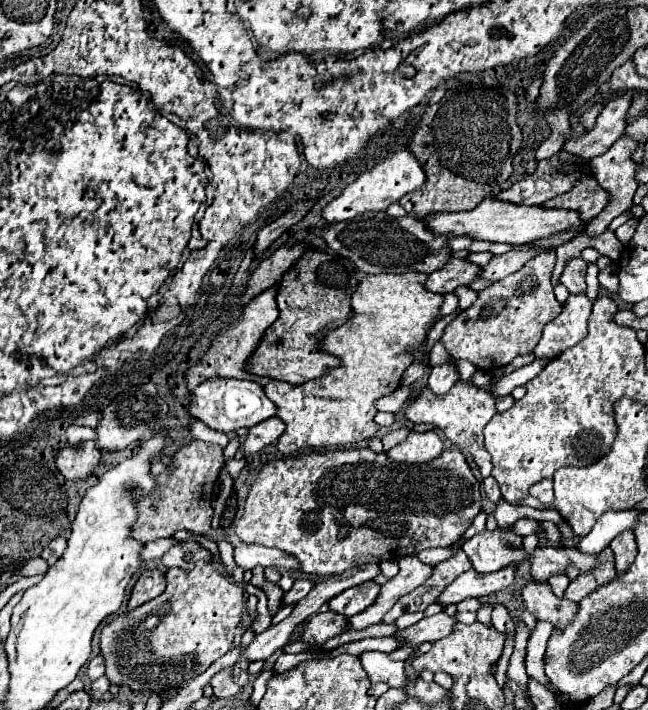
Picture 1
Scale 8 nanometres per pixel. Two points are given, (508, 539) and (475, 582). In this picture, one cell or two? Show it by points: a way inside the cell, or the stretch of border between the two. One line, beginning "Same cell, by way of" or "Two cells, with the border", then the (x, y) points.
Two cells, with the border (471, 568), (474, 569), (474, 571), (477, 571), (478, 573), (491, 573), (506, 568), (507, 566), (512, 566)

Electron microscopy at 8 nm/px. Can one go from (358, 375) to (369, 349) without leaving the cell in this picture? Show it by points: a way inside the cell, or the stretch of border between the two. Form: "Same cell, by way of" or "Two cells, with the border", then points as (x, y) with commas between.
Same cell, by way of (366, 362)

